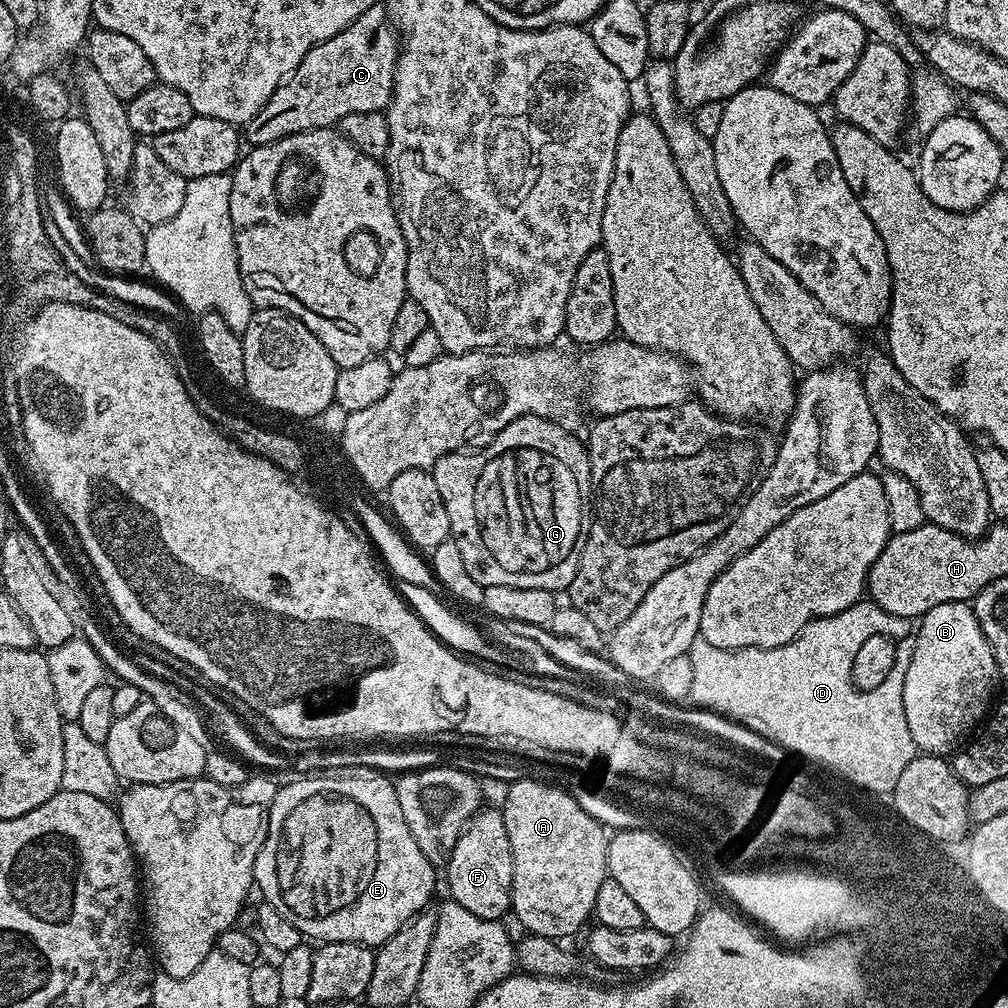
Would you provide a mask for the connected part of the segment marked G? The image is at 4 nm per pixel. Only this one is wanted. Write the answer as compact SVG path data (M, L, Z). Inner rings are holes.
M519 416L483 448L451 452L431 468L450 514L451 539L462 550L470 578L483 588L522 586L556 592L570 586L594 493L588 449L564 426L541 416Z

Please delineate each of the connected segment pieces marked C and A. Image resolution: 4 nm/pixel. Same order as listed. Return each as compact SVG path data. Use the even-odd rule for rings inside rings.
M377 2L370 10L363 12L346 30L334 34L321 44L315 44L302 58L295 75L289 76L283 84L270 94L270 102L254 114L254 118L243 125L242 136L249 145L269 144L299 132L309 132L315 128L331 128L339 125L346 114L362 114L363 112L384 112L392 101L392 88L395 86L396 60L400 57L401 41L393 21L384 13L383 3Z
M521 778L513 780L507 785L508 793L504 796L504 804L502 803L502 811L504 813L504 821L506 822L506 838L510 838L510 850L514 854L514 882L512 883L512 907L511 915L516 915L518 923L524 927L525 933L534 936L545 936L547 940L563 941L563 936L572 936L596 911L596 899L598 898L598 889L602 887L602 882L609 879L608 874L608 841L609 833L604 825L600 824L586 811L582 810L575 795L563 792L560 788L551 788L548 784L543 784L540 780L527 780Z

